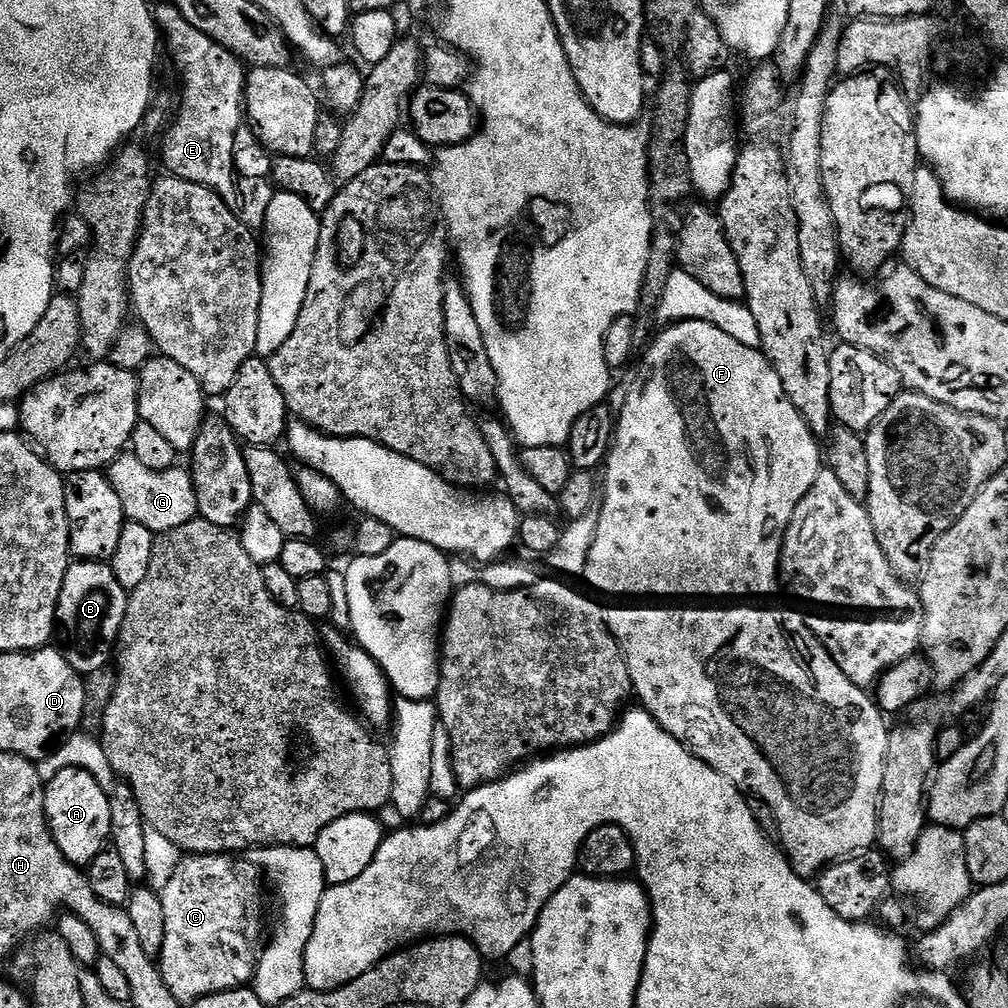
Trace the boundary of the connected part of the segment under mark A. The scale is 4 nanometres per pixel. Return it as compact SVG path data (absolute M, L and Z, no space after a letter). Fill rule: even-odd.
M67 768L44 785L44 809L58 850L72 864L90 866L108 847L112 838L109 793L98 786L94 774Z

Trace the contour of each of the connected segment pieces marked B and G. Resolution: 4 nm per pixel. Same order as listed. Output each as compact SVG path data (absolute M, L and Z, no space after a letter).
M81 560L69 563L68 573L62 586L60 601L56 607L56 632L58 647L66 662L85 678L109 667L118 648L122 622L128 609L129 589L114 578L111 563L99 560Z
M131 450L125 451L113 464L108 465L106 475L108 481L118 490L118 498L122 498L122 510L128 520L142 522L146 530L157 534L169 532L178 526L186 526L186 522L197 519L198 498L192 485L191 471L169 470L155 472L149 470Z

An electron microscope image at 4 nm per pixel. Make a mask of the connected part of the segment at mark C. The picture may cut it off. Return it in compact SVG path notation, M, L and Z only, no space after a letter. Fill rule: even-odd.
M221 854L219 856L193 855L183 861L176 876L162 891L166 914L166 938L164 949L158 957L158 967L170 994L174 994L174 998L178 998L181 1006L188 1006L192 1003L192 1005L195 1005L201 1000L235 992L253 983L262 957L262 940L260 944L260 880L262 881L261 869L251 859L237 858L232 854Z

